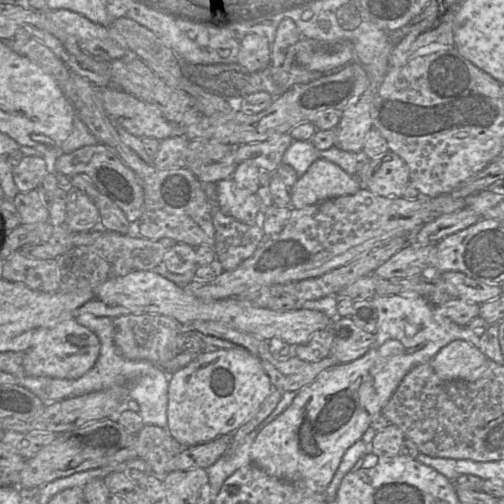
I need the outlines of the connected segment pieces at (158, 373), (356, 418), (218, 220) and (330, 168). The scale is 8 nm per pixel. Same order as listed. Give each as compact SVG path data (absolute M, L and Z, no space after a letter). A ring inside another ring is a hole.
M85 313L76 318L77 322L94 332L100 341L100 353L95 365L78 379L59 379L47 376L23 377L19 379L19 385L39 397L44 403L64 400L82 394L101 391L113 386L122 386L127 390L129 399L139 405L138 414L144 424L167 427L167 406L169 375L161 367L144 360L129 360L117 349L112 336L112 319L99 317L91 313Z
M389 295L369 299L378 314L375 342L360 358L337 364L311 384L300 389L292 403L255 437L251 463L267 474L314 493L325 493L346 450L360 440L375 416L393 395L405 375L415 366L430 362L438 351L454 340L471 342L480 347L480 336L467 326L460 326L437 312L419 296Z
M215 183L202 184L211 208L216 260L224 271L230 271L253 255L263 241L264 234L259 225L246 224L224 214L218 205Z
M324 159L315 161L309 169L300 176L291 188L291 206L302 209L321 201L340 196L353 195L362 188L361 182L354 176L349 175L338 165Z

